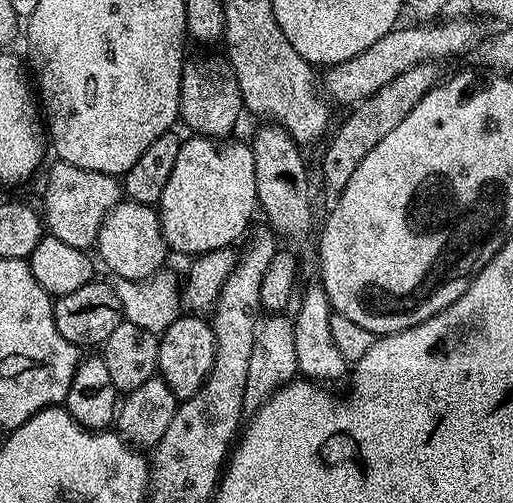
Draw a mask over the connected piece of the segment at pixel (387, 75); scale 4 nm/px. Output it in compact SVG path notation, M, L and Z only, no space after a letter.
M451 20L448 24L434 23L432 26L415 26L419 28L403 28L396 26L392 28L385 38L377 38L369 50L357 54L340 64L332 64L326 69L327 72L321 76L321 92L332 105L347 104L354 106L368 100L381 86L389 86L397 74L409 70L418 64L428 62L440 62L447 60L450 56L459 56L470 53L480 39L481 33L475 29L471 20Z

